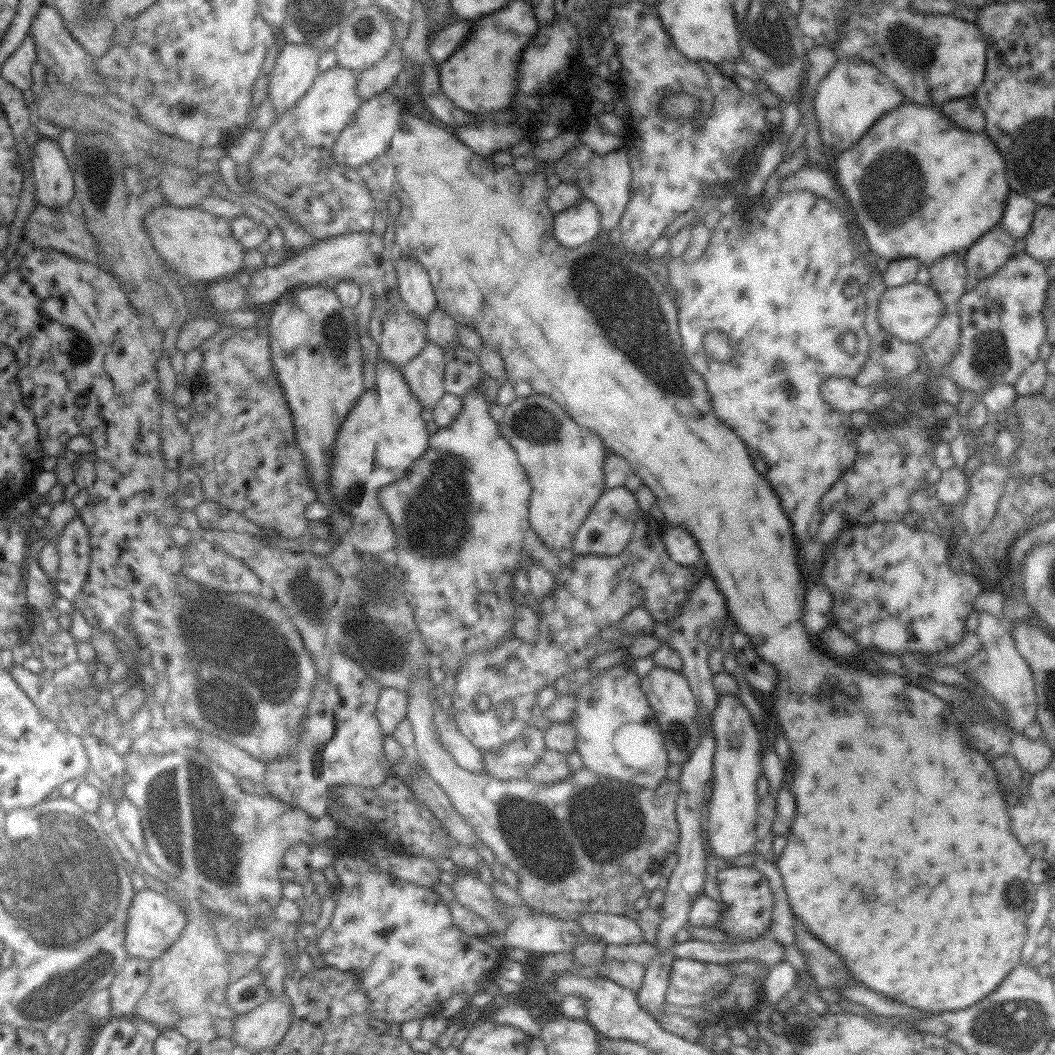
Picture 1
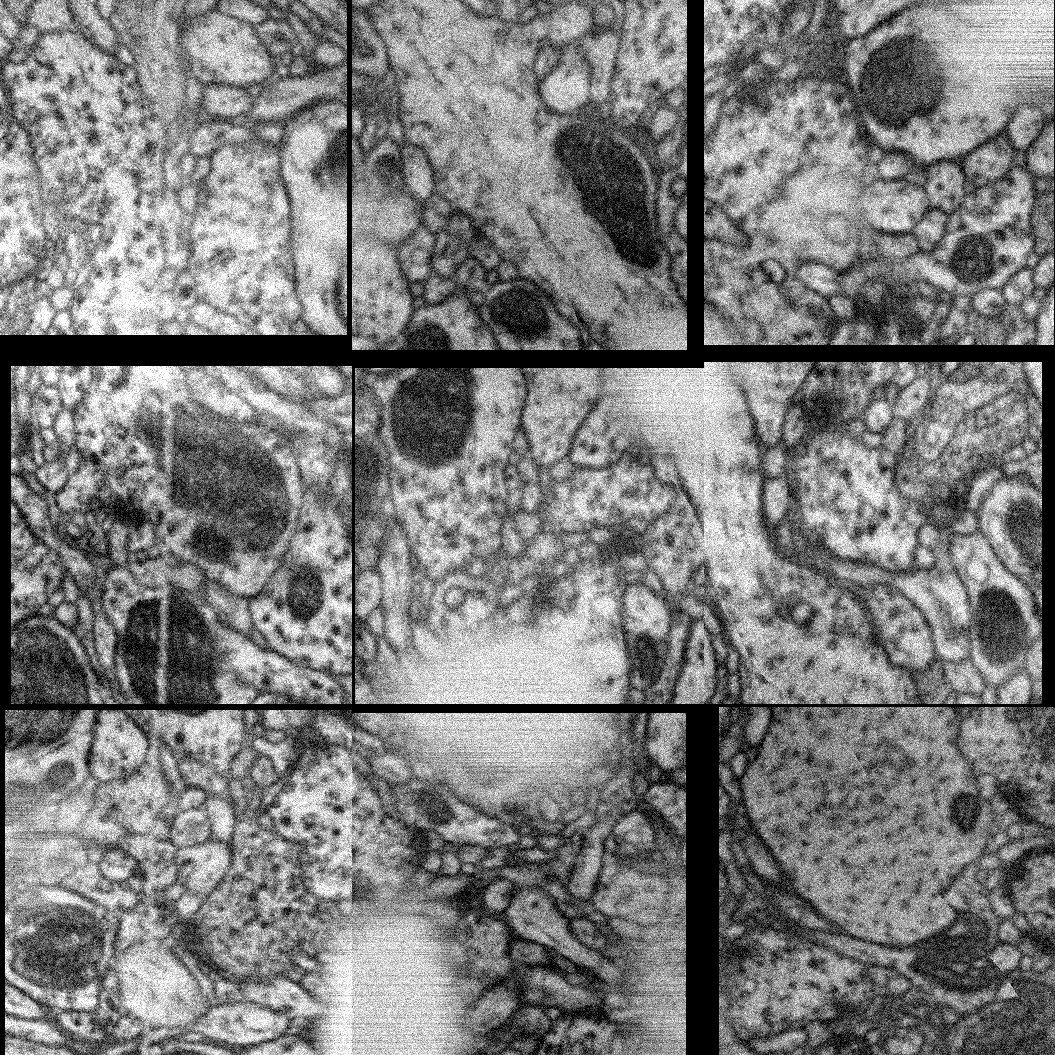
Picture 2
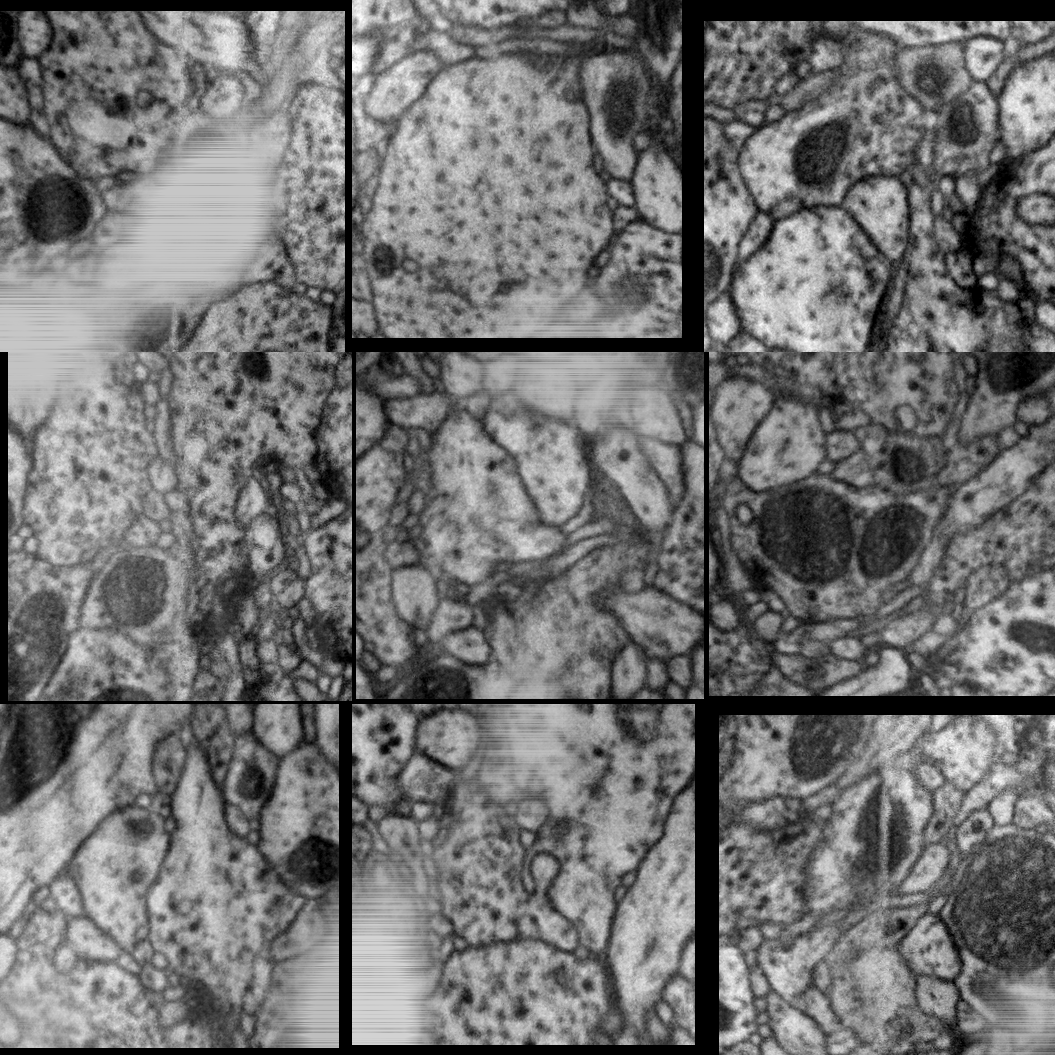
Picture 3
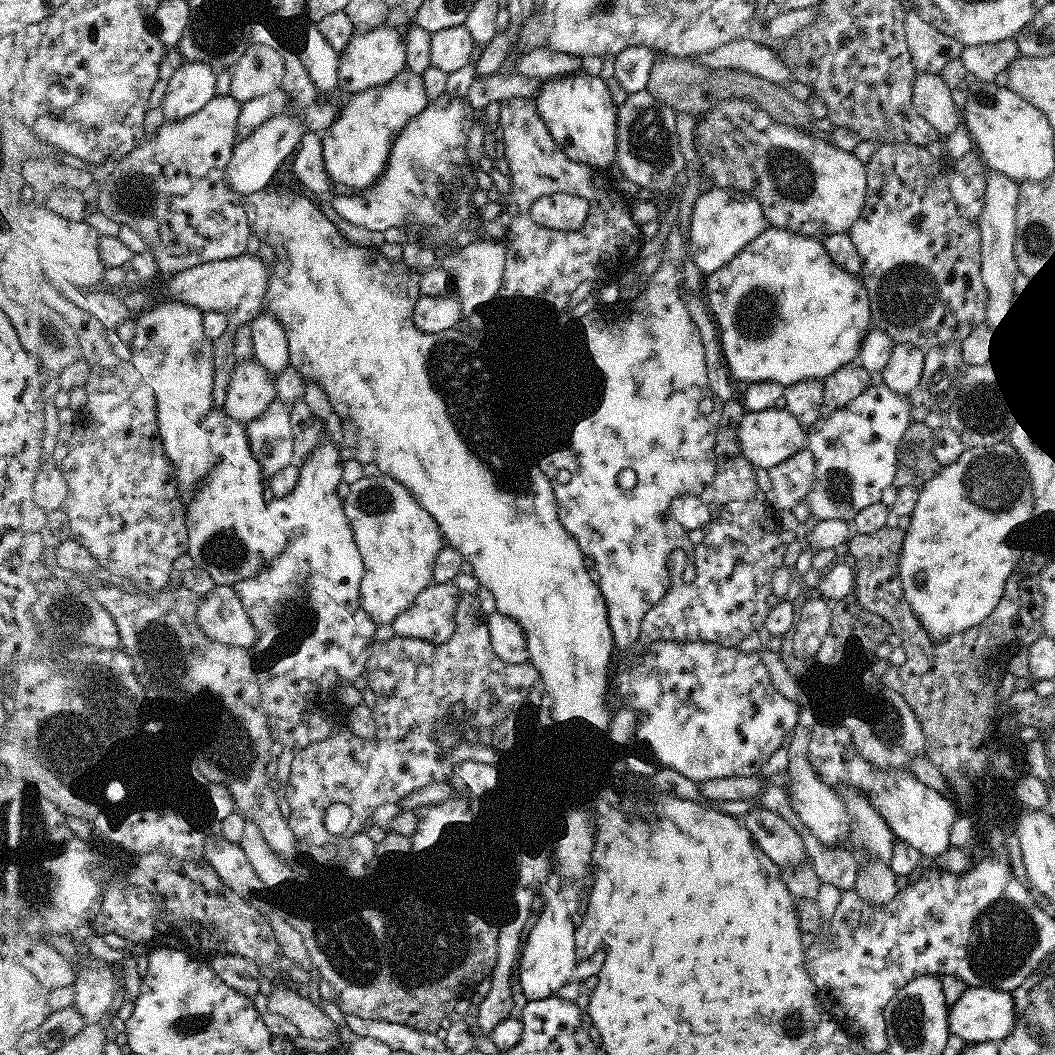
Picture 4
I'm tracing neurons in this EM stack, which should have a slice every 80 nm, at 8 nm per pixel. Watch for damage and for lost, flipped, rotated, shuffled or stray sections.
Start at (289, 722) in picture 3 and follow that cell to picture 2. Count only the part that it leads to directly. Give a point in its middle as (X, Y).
(400, 215)

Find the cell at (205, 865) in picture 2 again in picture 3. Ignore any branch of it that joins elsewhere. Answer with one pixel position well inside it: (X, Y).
(796, 1035)

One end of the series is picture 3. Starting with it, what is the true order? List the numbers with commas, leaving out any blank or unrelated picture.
3, 4, 1, 2

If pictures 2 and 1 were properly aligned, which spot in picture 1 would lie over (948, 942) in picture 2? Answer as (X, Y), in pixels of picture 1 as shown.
(998, 1005)

